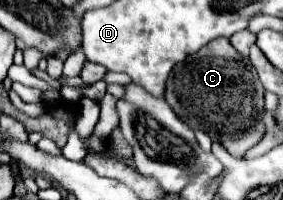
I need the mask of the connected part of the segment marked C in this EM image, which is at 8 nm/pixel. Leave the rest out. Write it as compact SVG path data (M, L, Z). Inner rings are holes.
M219 37L207 43L203 51L197 51L173 67L167 79L165 99L191 129L199 129L203 123L203 129L213 141L223 143L233 157L243 157L263 135L263 93L265 89L249 57L239 55L227 37Z

